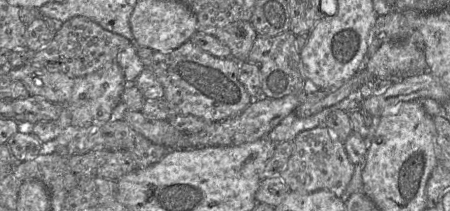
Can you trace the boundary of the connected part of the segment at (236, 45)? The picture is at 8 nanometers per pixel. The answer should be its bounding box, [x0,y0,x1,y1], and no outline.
[214,21,257,62]

